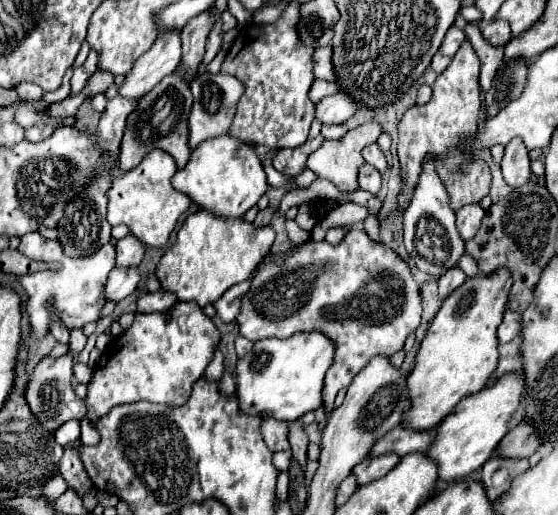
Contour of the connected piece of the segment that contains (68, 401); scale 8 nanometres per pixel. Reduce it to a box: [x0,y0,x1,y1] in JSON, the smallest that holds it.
[25,353,85,431]

